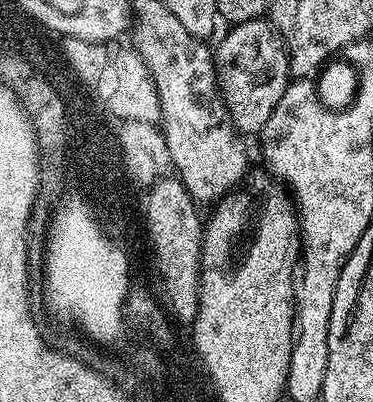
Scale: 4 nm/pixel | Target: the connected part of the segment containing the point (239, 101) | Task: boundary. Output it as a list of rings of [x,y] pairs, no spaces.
[[[265,17],[253,18],[247,22],[236,22],[214,50],[214,66],[218,69],[218,89],[222,91],[222,99],[230,113],[230,119],[238,133],[243,136],[261,135],[264,124],[268,124],[268,116],[272,116],[272,108],[280,104],[280,96],[284,96],[287,86],[292,81],[290,72],[290,55],[286,52],[286,44],[282,35],[274,29]]]

